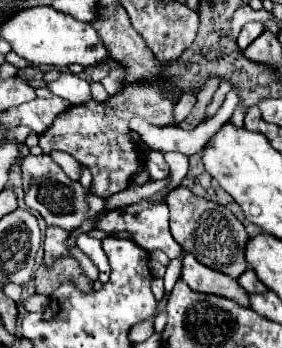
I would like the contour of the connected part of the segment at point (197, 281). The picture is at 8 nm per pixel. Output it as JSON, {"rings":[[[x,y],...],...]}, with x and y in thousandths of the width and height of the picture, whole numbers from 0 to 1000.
{"rings":[[[660,736],[652,741],[652,764],[645,764],[645,805],[688,833],[688,839],[723,839],[723,845],[766,845],[766,851],[794,851],[816,856],[830,868],[844,868],[851,879],[879,879],[887,856],[879,839],[816,793],[759,782],[752,770],[730,770],[723,759],[702,759],[702,747],[688,747],[688,736]]]}

